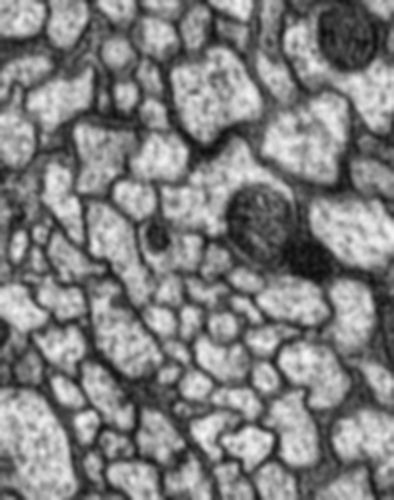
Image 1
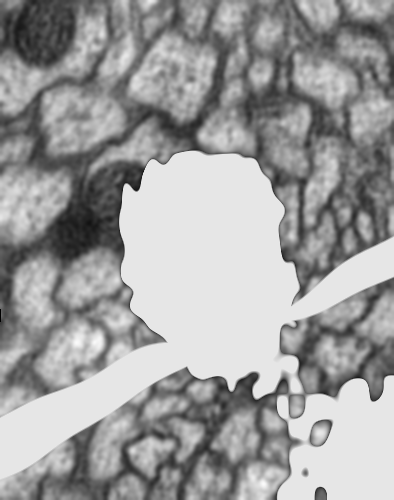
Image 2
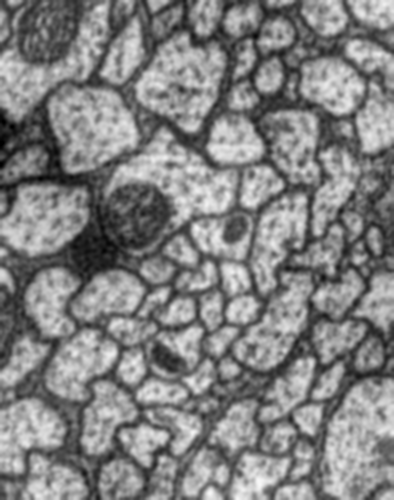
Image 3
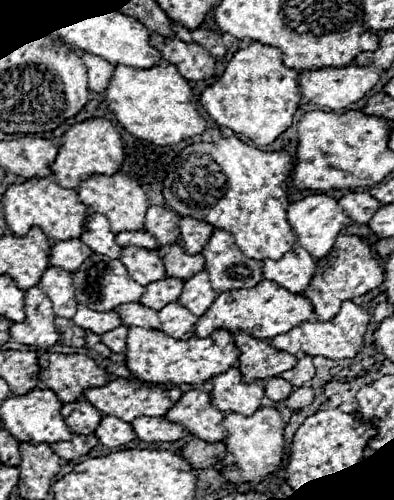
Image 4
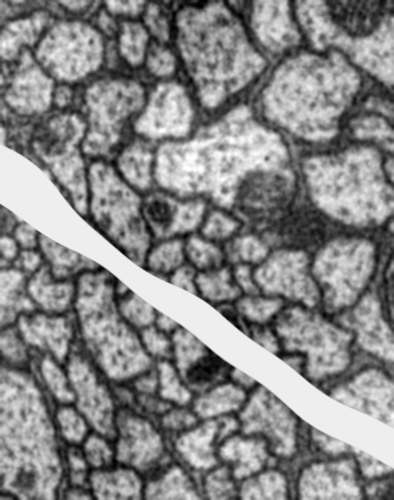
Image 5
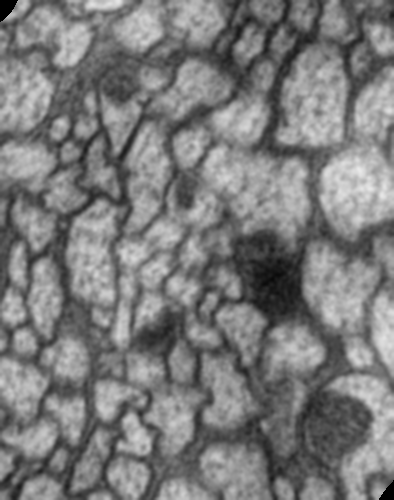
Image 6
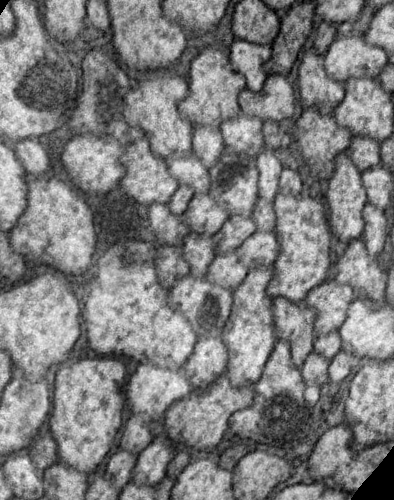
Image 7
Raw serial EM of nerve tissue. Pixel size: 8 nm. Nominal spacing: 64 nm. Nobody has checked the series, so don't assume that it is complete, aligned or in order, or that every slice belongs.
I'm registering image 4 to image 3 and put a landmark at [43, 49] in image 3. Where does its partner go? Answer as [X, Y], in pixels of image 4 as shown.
[291, 16]

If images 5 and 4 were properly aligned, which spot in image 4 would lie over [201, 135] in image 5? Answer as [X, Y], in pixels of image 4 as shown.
[286, 200]

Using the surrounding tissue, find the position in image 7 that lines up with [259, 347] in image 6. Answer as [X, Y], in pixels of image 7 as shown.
[130, 156]

